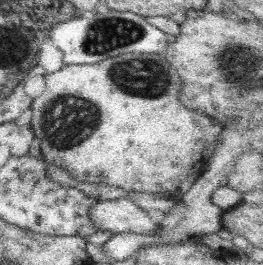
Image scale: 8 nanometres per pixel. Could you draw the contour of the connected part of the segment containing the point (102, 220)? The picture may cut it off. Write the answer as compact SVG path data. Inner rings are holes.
M119 197L116 199L97 200L94 206L88 210L90 221L96 225L98 231L106 230L112 234L116 233L134 233L137 235L146 234L152 236L158 232L158 224L152 222L148 214L140 209L128 197Z

